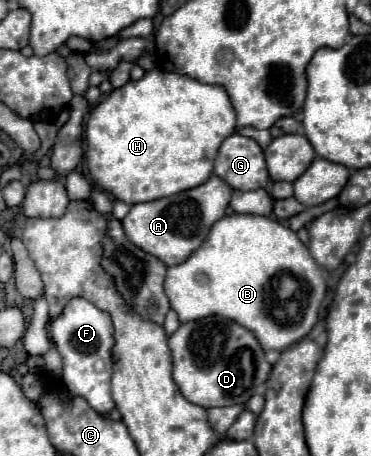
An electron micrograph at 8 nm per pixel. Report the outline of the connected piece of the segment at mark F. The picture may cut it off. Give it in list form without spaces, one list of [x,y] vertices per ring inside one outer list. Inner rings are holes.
[[[73,298],[63,314],[51,322],[53,324],[53,342],[63,358],[63,384],[73,396],[81,396],[89,406],[107,414],[115,408],[111,398],[111,346],[113,346],[113,324],[107,312],[95,308],[83,298]]]

